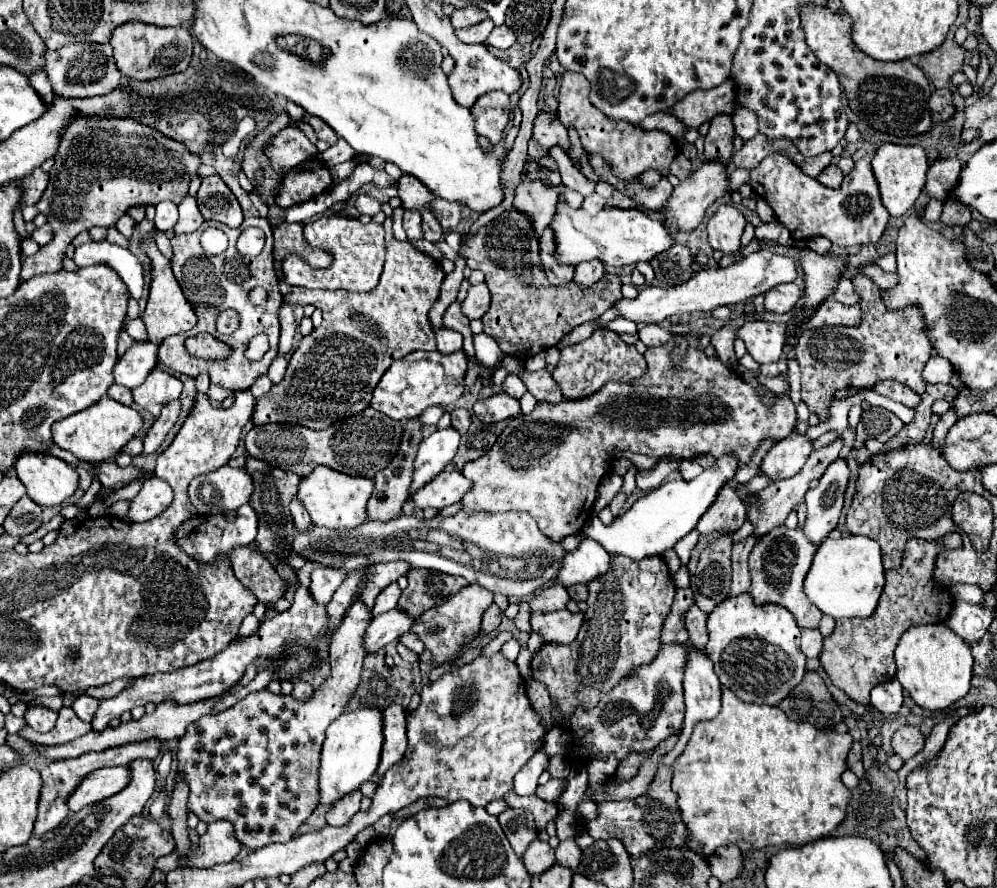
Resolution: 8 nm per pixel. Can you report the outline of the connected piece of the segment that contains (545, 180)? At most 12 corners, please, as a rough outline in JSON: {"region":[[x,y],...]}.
{"region":[[548,168],[526,170],[528,180],[540,180],[548,188],[560,186],[560,174]]}

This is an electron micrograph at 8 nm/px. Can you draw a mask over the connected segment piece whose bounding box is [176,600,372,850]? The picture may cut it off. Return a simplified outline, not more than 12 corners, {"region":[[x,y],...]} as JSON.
{"region":[[356,600],[312,698],[260,690],[178,742],[188,810],[250,850],[316,810],[326,728],[372,622]]}

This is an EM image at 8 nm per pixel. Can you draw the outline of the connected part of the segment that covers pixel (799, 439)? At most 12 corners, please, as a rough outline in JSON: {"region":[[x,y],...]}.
{"region":[[792,432],[770,448],[760,474],[772,482],[802,470],[812,440]]}

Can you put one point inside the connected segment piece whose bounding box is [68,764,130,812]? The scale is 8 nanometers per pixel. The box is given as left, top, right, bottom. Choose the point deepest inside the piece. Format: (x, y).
(102, 783)

